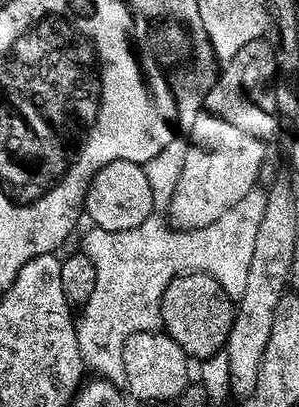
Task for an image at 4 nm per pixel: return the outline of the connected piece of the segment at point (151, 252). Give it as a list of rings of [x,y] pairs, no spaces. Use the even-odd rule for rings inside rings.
[[[255,187],[211,226],[190,228],[193,236],[185,236],[185,240],[177,240],[173,248],[165,248],[165,240],[153,240],[153,236],[169,236],[169,230],[157,232],[157,228],[145,228],[145,232],[134,232],[133,229],[108,232],[102,228],[90,227],[85,244],[89,247],[87,255],[97,277],[95,290],[89,293],[88,300],[83,304],[85,317],[82,320],[80,317],[77,328],[77,341],[86,369],[109,384],[124,385],[123,346],[127,338],[131,338],[131,334],[155,332],[162,327],[161,299],[169,283],[177,276],[183,276],[186,272],[206,272],[207,275],[220,279],[223,290],[230,300],[234,302],[240,300],[243,290],[247,290],[247,274],[251,271],[251,254],[255,251],[255,236],[259,234],[259,222],[263,222],[263,210],[266,206],[265,188]]]

